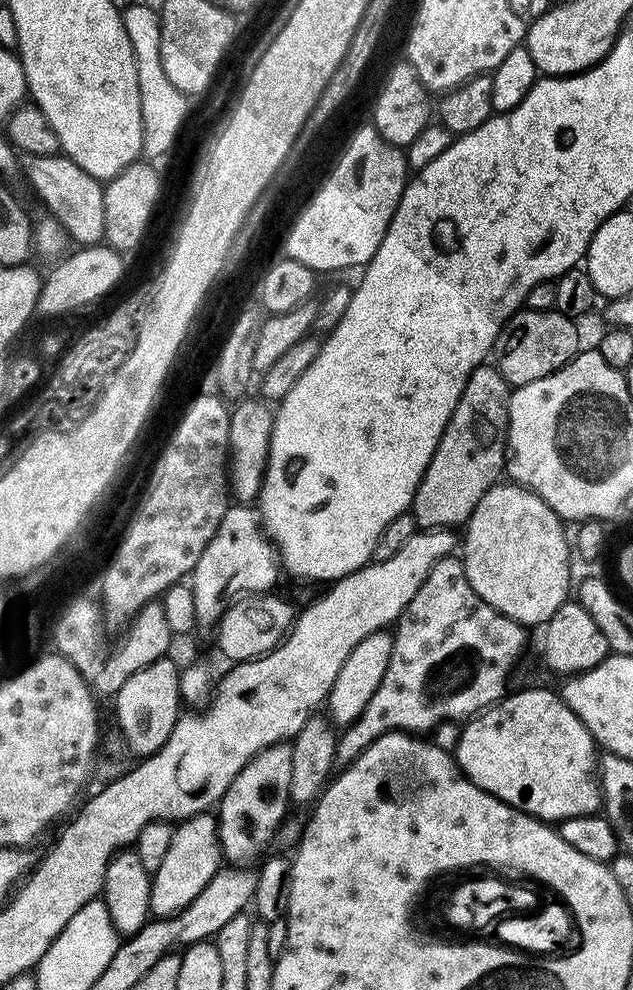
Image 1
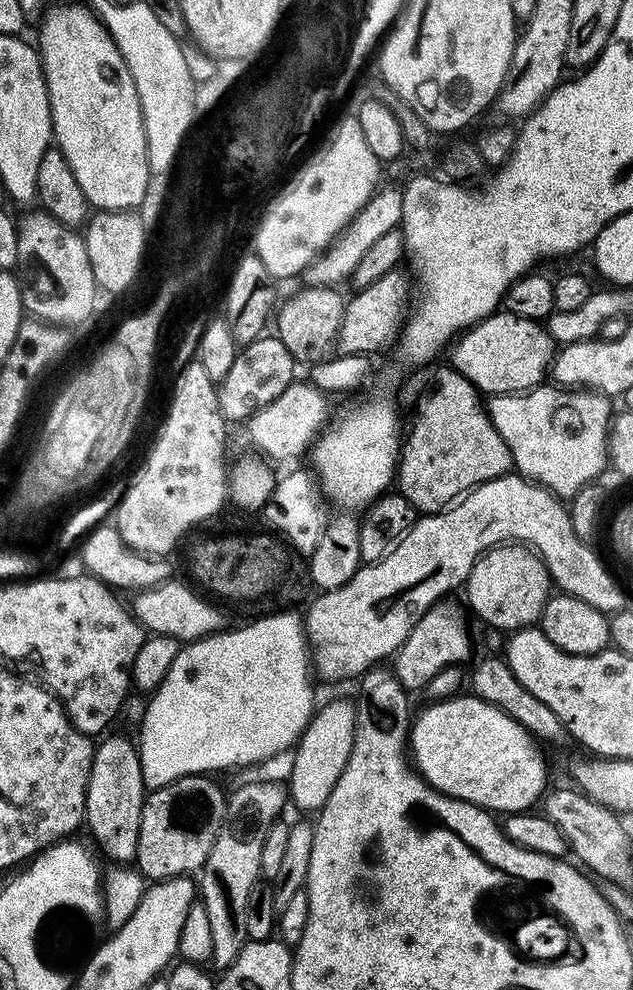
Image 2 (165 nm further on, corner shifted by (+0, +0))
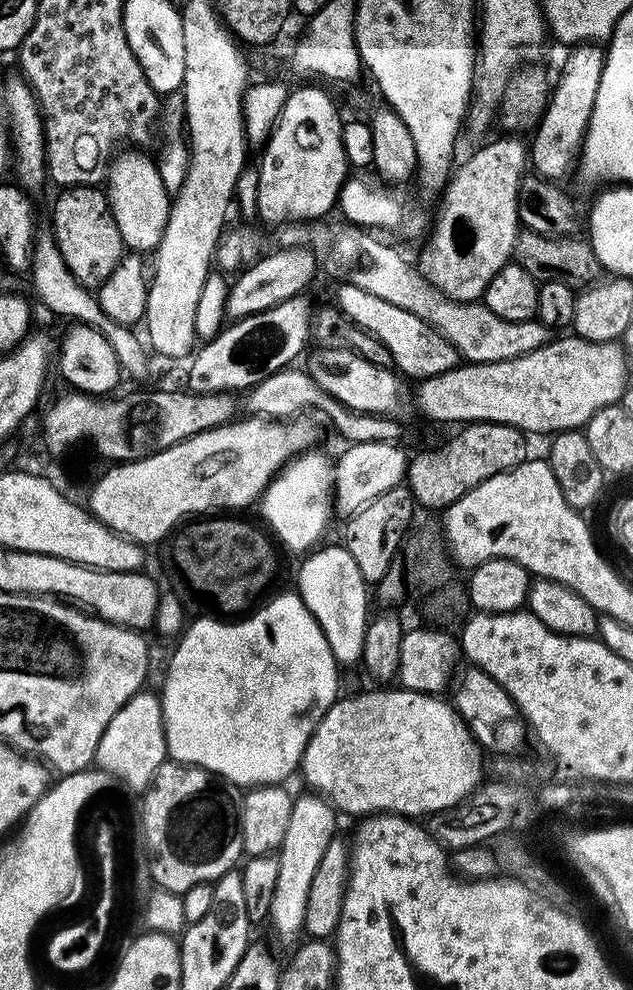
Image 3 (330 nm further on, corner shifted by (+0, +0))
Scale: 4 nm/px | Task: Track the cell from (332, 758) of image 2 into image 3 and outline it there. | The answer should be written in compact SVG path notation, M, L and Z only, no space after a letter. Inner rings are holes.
M297 795L293 799L290 826L286 826L286 838L282 838L278 849L278 886L274 886L274 898L268 916L280 940L292 940L300 931L305 931L311 883L326 848L338 832L336 809L323 796L307 795Z

